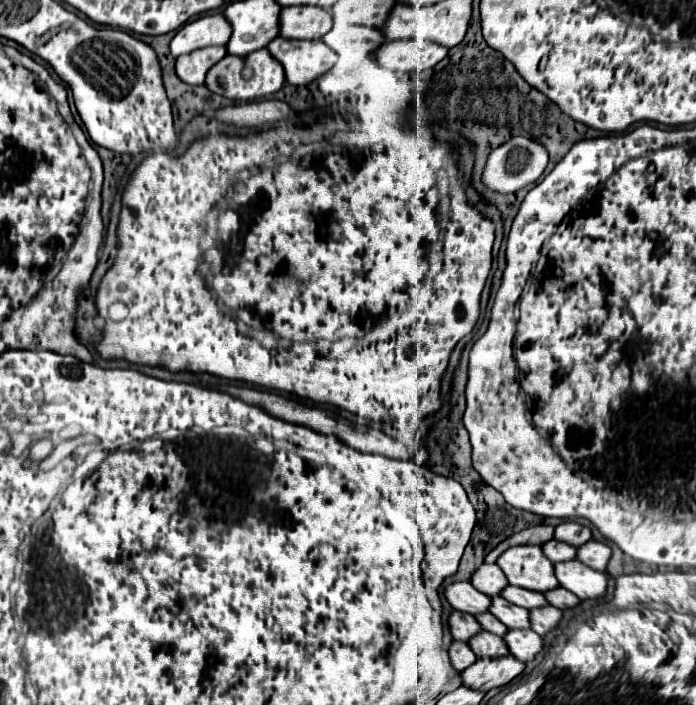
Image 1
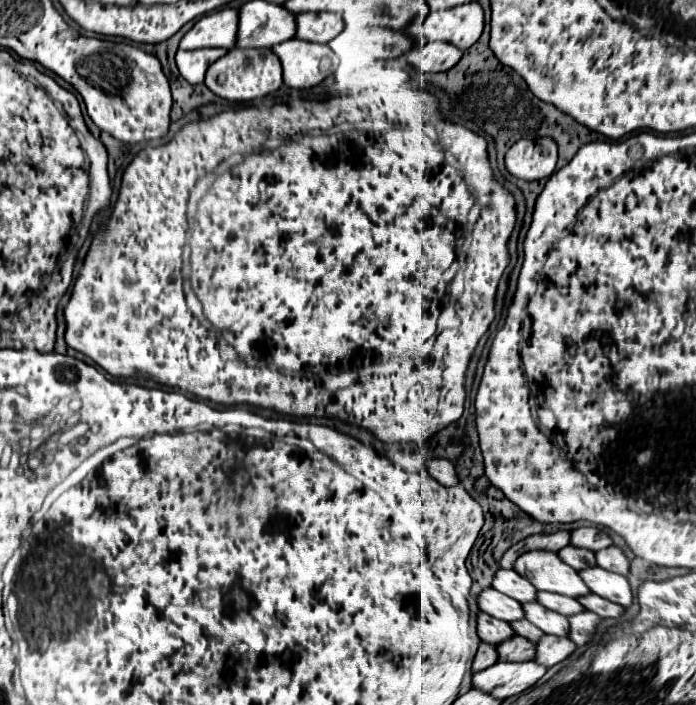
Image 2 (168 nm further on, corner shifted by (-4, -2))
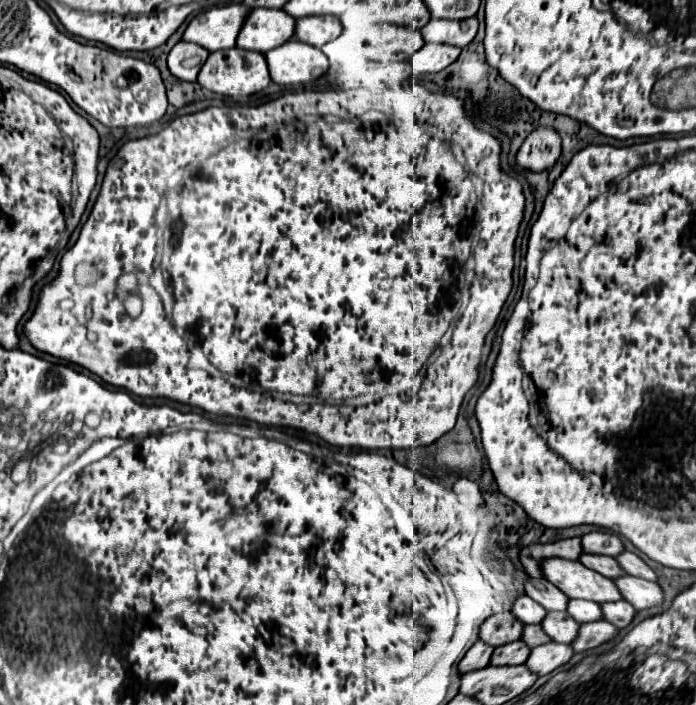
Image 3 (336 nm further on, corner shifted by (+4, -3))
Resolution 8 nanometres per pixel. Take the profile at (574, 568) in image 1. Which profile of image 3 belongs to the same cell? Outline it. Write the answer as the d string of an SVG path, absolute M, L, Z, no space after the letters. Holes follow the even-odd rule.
M621 576L615 580L619 592L627 602L631 602L637 610L647 610L663 604L663 590L657 582L649 582L635 576Z

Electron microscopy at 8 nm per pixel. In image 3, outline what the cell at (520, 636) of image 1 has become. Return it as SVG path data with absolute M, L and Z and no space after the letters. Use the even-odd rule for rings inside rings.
M547 642L547 644L531 650L531 656L527 658L525 666L537 676L545 676L545 674L551 674L553 670L561 668L563 664L567 664L571 656L573 656L571 646L559 644L559 642Z

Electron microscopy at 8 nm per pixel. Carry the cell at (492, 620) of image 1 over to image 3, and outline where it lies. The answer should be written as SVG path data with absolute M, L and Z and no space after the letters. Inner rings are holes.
M537 624L537 626L525 626L523 628L523 640L527 642L529 648L535 648L539 644L547 644L549 642L549 636L543 632L543 628Z

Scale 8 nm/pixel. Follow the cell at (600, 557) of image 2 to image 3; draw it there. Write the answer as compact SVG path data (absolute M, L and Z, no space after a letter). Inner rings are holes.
M623 552L619 556L615 556L615 560L619 560L619 564L623 566L623 570L629 576L637 576L637 578L645 578L645 580L657 580L657 574L651 566L647 566L637 554L633 552Z

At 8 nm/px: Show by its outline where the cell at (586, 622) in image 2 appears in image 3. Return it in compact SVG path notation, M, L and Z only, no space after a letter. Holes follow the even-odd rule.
M607 620L581 624L581 630L579 630L579 634L571 646L575 652L585 652L585 650L597 648L597 646L613 640L617 636L617 632L619 630L615 626L611 626Z

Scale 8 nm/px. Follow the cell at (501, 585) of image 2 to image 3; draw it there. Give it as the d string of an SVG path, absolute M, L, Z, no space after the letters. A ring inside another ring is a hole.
M527 580L525 592L547 610L567 610L569 598L563 596L563 592L559 592L559 588L555 588L549 580Z

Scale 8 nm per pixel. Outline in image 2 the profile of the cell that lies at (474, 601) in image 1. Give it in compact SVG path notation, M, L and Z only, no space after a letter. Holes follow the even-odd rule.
M485 589L479 593L477 597L477 605L483 613L495 617L495 619L503 619L503 621L515 621L515 619L523 619L523 611L521 611L521 603L495 591L495 589Z

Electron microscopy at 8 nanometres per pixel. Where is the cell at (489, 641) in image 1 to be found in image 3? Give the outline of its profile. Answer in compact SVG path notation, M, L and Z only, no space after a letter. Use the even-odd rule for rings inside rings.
M517 640L517 642L495 648L491 664L493 666L519 666L519 664L525 664L529 652L531 652L529 646L523 640Z

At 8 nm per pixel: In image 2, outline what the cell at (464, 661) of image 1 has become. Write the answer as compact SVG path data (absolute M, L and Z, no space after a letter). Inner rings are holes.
M481 643L479 649L477 649L477 653L475 653L475 659L473 659L473 671L487 669L487 667L491 667L493 663L497 663L497 651L495 651L495 645Z

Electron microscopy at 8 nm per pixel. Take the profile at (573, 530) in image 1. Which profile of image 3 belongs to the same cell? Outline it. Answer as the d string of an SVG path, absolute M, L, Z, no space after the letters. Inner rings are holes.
M595 530L591 534L583 536L583 550L587 554L605 554L605 556L619 556L619 552L625 550L621 538L611 532Z

